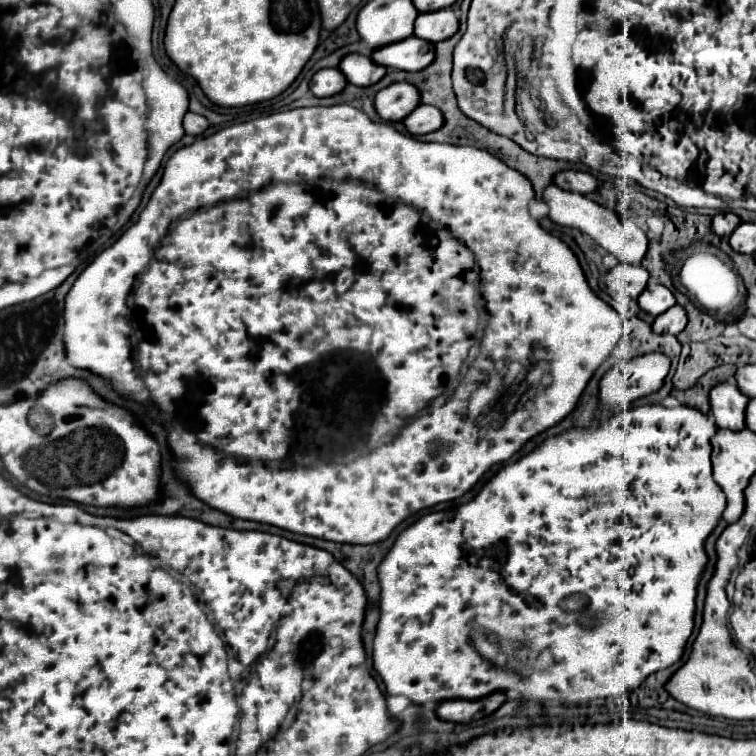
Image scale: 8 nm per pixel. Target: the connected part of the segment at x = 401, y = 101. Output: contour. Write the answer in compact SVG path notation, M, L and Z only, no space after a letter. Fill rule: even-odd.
M396 82L380 90L374 104L384 120L402 120L420 104L420 92L410 82Z

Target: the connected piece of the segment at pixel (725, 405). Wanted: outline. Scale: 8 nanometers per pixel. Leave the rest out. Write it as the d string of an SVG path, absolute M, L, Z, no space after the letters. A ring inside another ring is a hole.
M724 382L710 390L710 412L718 428L746 428L746 404L748 398L738 390L734 382Z

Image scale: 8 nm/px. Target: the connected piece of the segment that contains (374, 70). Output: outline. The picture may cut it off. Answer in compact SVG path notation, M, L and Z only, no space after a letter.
M356 52L346 54L340 60L338 68L346 76L346 80L354 86L372 86L386 74L384 66L378 66L372 58L356 54Z

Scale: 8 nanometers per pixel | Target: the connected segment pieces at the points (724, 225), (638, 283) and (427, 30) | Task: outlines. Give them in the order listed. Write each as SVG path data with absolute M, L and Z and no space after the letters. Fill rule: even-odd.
M722 212L712 218L712 230L718 236L730 236L738 224L740 224L740 218L732 212Z
M616 264L612 270L614 278L622 284L624 292L632 298L638 298L638 294L646 288L648 282L648 270L642 266L630 266L630 264Z
M450 8L436 10L430 14L418 14L414 24L414 34L432 44L454 36L456 30L458 30L458 18Z

